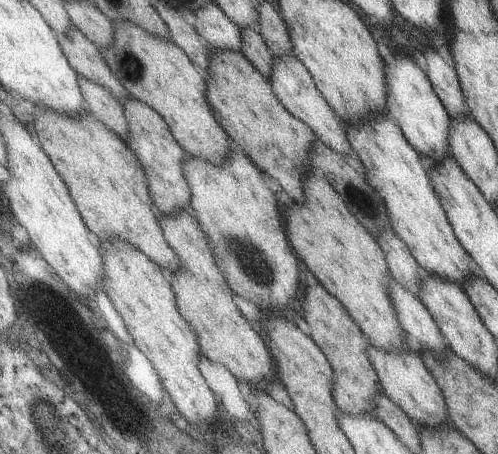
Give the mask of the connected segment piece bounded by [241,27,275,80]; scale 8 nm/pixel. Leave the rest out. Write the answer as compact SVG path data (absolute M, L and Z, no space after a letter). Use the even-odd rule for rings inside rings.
M255 28L241 30L241 53L269 80L275 58Z

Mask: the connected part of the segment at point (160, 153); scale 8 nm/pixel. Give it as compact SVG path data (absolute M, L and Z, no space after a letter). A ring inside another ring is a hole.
M128 97L123 102L123 111L127 120L126 142L136 153L145 170L150 198L158 214L167 215L178 209L184 209L193 217L189 205L190 191L187 180L182 172L182 163L186 158L185 150L174 140L165 120L150 105L134 97Z

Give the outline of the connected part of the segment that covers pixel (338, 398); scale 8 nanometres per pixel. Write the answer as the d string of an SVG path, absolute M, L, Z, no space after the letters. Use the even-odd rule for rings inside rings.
M316 282L305 288L304 318L310 326L309 337L320 347L326 355L333 372L332 394L338 409L357 415L358 413L373 414L373 396L379 393L381 386L378 375L368 358L365 334L354 322L344 305L331 295L323 286Z

